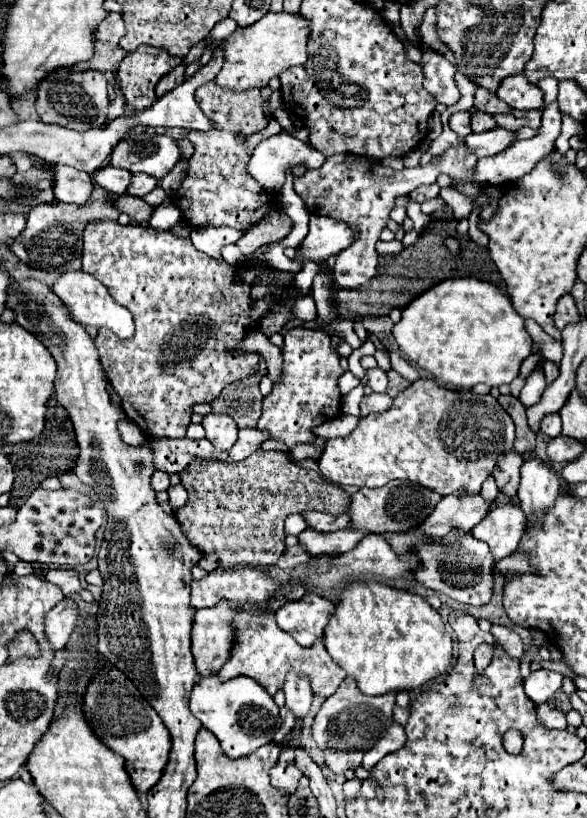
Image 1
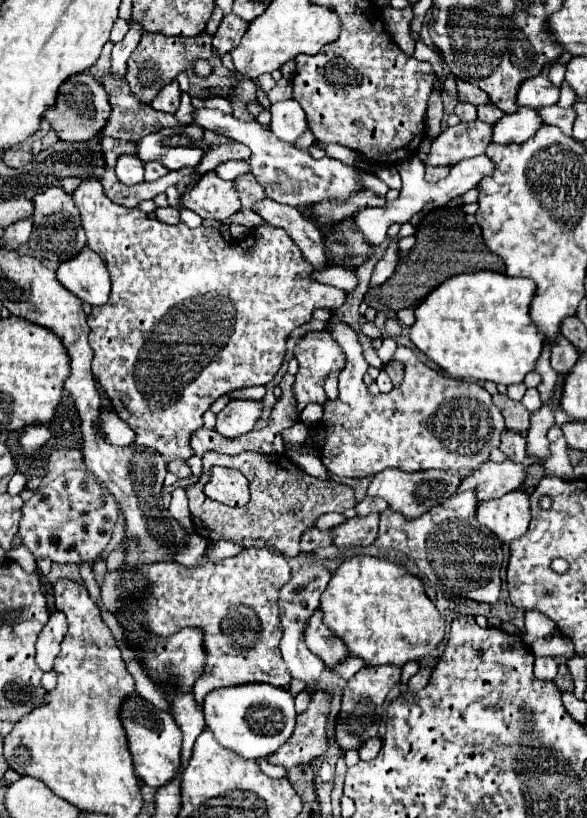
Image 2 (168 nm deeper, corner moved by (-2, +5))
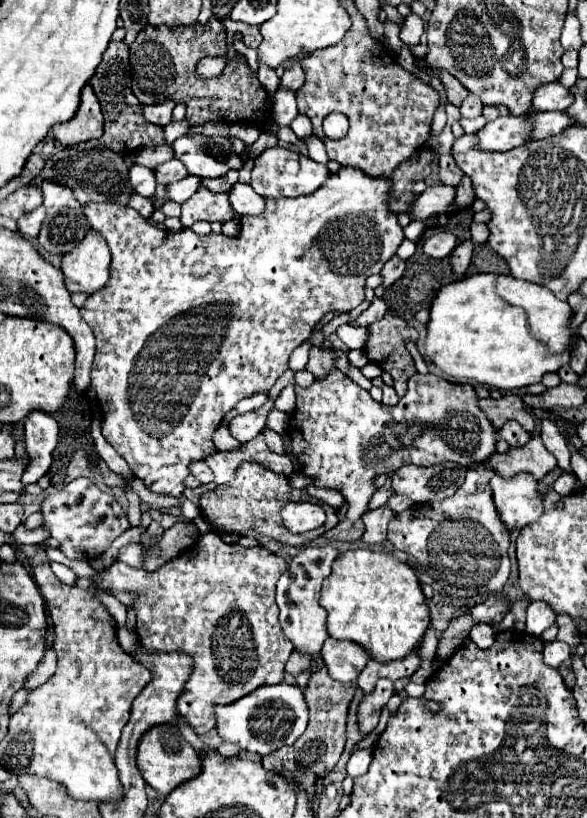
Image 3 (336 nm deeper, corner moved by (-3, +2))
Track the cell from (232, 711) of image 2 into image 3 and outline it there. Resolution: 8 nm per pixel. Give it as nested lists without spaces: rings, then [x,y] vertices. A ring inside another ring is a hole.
[[[288,680],[260,686],[230,706],[218,706],[216,714],[216,730],[226,742],[234,742],[242,750],[256,752],[260,756],[270,754],[282,746],[292,746],[308,726],[308,706],[304,694],[296,684],[290,684]]]

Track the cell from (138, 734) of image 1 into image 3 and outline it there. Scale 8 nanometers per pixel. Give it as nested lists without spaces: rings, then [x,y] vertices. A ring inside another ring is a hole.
[[[172,724],[148,730],[146,736],[142,736],[142,742],[138,744],[136,758],[138,758],[138,768],[142,772],[142,778],[162,796],[170,794],[182,782],[192,780],[202,770],[200,754],[184,740],[178,726],[172,726]]]

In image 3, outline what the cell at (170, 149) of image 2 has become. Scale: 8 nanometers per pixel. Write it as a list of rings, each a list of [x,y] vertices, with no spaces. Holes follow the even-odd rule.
[[[186,134],[172,144],[172,150],[174,158],[186,164],[190,174],[202,178],[220,178],[228,170],[240,170],[244,166],[242,156],[232,148],[228,138]]]

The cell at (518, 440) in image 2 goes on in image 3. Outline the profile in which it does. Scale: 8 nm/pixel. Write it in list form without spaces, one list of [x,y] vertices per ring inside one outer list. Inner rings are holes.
[[[516,420],[506,422],[506,424],[498,430],[498,434],[500,434],[500,438],[508,440],[510,446],[522,446],[522,444],[526,444],[526,442],[530,440],[530,434],[528,434]]]

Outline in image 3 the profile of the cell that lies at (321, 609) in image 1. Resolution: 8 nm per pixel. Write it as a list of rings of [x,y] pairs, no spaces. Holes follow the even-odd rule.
[[[326,638],[322,646],[322,658],[328,666],[328,674],[338,682],[354,682],[370,660],[370,652],[362,646],[346,640]]]

